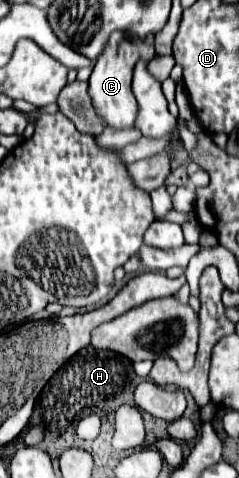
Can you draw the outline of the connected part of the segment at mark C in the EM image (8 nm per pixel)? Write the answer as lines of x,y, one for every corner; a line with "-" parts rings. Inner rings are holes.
114,32
108,48
104,48
104,56
96,60
90,84
90,98
94,102
96,114
106,122
108,128
114,130
130,130
136,126
138,102
132,94
132,70
140,56
154,56
154,44
140,44
140,40
132,40
132,36
124,36
124,32

